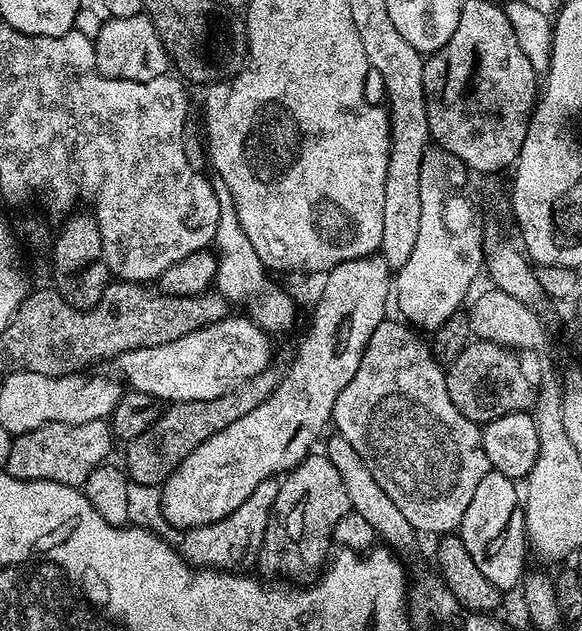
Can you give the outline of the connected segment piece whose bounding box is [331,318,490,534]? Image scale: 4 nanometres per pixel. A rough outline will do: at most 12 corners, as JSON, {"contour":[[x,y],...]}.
{"contour":[[407,323],[370,334],[331,423],[417,533],[459,529],[481,425]]}

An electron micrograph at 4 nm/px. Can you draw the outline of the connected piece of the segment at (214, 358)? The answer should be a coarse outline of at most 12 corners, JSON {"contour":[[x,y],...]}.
{"contour":[[229,314],[116,357],[161,402],[226,394],[269,371],[269,333]]}

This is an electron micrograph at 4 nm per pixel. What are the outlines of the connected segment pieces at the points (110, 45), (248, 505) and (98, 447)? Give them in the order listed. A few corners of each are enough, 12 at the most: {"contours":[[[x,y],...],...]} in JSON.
{"contours":[[[116,14],[98,30],[106,78],[150,82],[169,71],[148,15]],[[279,479],[206,526],[187,529],[180,555],[196,568],[255,569]],[[107,419],[13,439],[6,471],[80,488],[112,452]]]}

